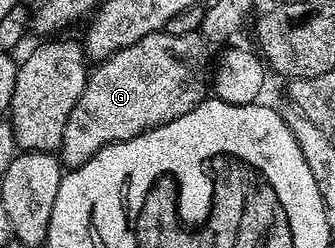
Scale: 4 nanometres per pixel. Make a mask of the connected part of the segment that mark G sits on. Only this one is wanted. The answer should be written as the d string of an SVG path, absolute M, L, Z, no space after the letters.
M162 30L134 41L134 45L126 45L126 49L118 49L118 53L114 53L109 59L99 60L91 68L82 89L82 97L78 97L78 105L70 109L70 117L66 121L66 129L62 132L58 148L61 164L68 169L86 165L86 161L90 161L90 157L94 157L94 153L102 148L141 135L151 127L174 121L174 117L182 117L182 113L190 113L190 109L203 103L210 91L208 50L208 40L199 33L172 35Z

